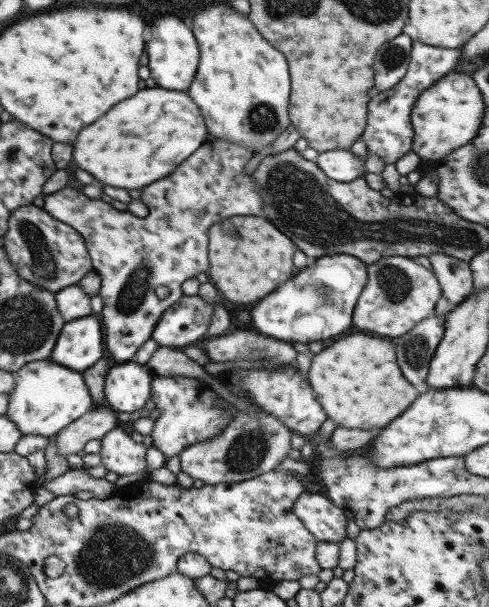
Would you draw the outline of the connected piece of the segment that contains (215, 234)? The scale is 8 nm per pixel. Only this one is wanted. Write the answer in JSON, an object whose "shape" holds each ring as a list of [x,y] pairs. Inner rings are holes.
{"shape":[[[230,217],[226,221],[218,221],[208,229],[208,275],[214,287],[232,303],[254,303],[262,297],[266,297],[270,291],[274,291],[278,285],[282,285],[290,273],[294,273],[292,267],[292,253],[294,253],[292,241],[282,235],[268,219],[262,217]]]}

